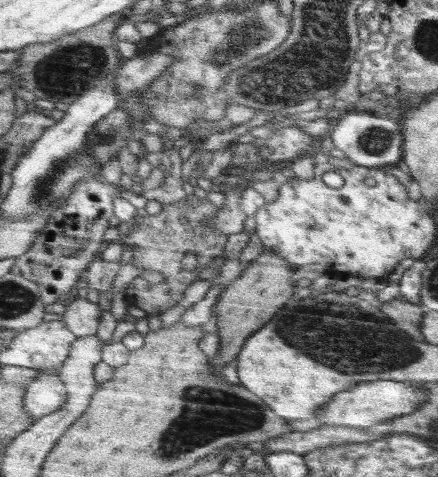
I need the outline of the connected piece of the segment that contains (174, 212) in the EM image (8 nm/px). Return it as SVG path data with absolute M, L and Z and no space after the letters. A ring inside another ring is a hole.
M205 199L198 205L190 205L183 201L162 206L162 210L155 215L137 217L129 234L120 240L121 244L131 247L133 256L131 264L138 270L155 270L165 276L163 282L150 283L145 278L136 277L124 290L126 304L137 306L150 315L161 315L171 308L184 296L185 289L195 282L199 271L220 262L223 250L227 242L224 234L211 230L195 231L199 222L212 219L218 211L218 207ZM186 253L193 253L198 266L193 272L189 272L182 265L182 258Z

